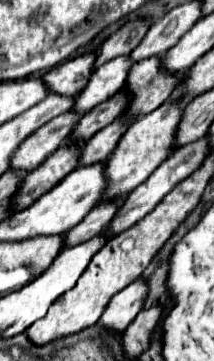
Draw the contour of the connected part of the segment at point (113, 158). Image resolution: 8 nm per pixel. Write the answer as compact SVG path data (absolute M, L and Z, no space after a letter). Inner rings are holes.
M171 96L165 104L161 104L155 112L149 112L133 124L133 128L127 130L127 134L121 138L115 152L107 158L107 192L105 200L113 200L113 196L125 196L133 192L139 184L143 184L155 168L161 166L161 162L167 160L167 156L173 152L173 132L177 132L177 124L181 122L183 104L179 96Z

